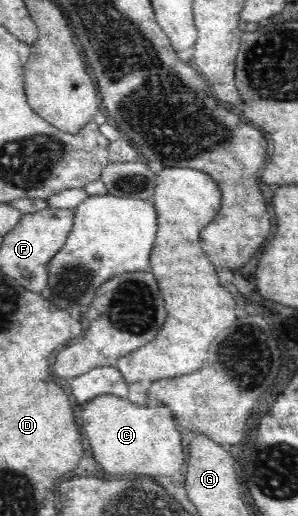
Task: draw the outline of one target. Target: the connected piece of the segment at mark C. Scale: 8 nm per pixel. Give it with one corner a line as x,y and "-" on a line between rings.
108,393
83,404
81,415
94,457
106,473
174,475
184,465
182,437
167,405
132,403
127,397

